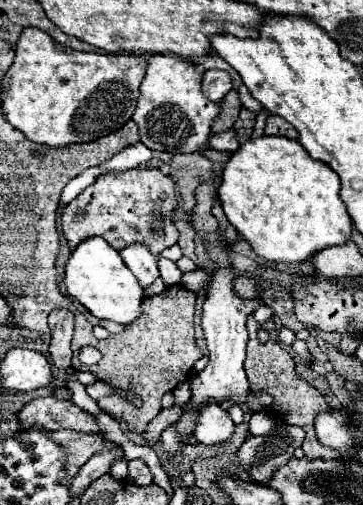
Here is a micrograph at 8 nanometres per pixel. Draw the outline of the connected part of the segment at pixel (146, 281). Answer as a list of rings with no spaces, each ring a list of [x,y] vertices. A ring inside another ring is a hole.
[[[141,243],[129,245],[125,249],[119,251],[123,263],[133,271],[133,275],[137,277],[137,281],[141,283],[141,287],[149,287],[157,277],[157,257],[149,253],[149,249]]]

